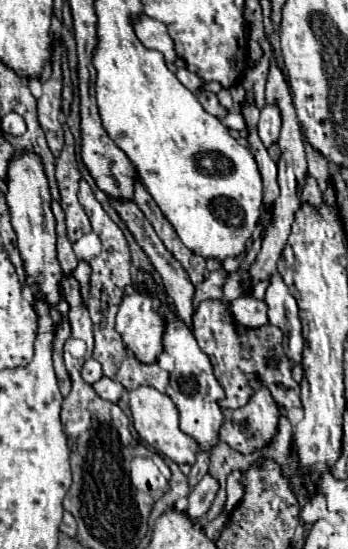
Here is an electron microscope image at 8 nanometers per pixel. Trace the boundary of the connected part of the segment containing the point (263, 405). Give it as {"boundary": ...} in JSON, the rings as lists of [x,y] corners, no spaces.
{"boundary":[[[253,381],[255,397],[245,407],[227,413],[227,421],[221,429],[221,439],[235,451],[249,455],[271,443],[279,423],[279,409],[271,399],[269,389],[259,381]]]}

